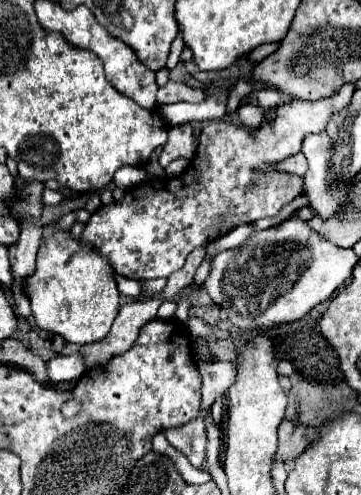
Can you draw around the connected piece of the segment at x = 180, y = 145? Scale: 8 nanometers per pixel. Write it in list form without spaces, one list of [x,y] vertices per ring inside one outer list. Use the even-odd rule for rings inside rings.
[[[177,125],[169,129],[169,139],[159,155],[159,165],[165,169],[171,161],[185,157],[193,159],[195,155],[195,141],[193,141],[193,127],[191,125]]]

